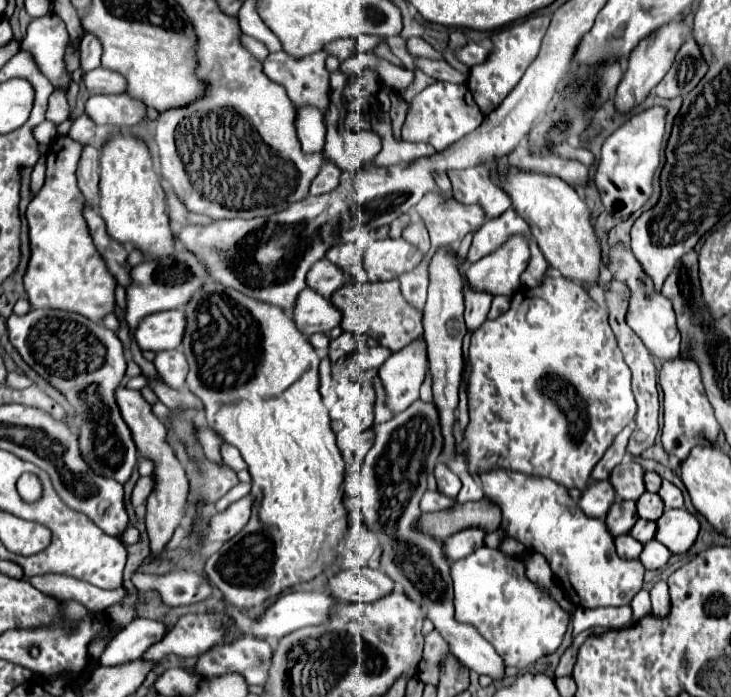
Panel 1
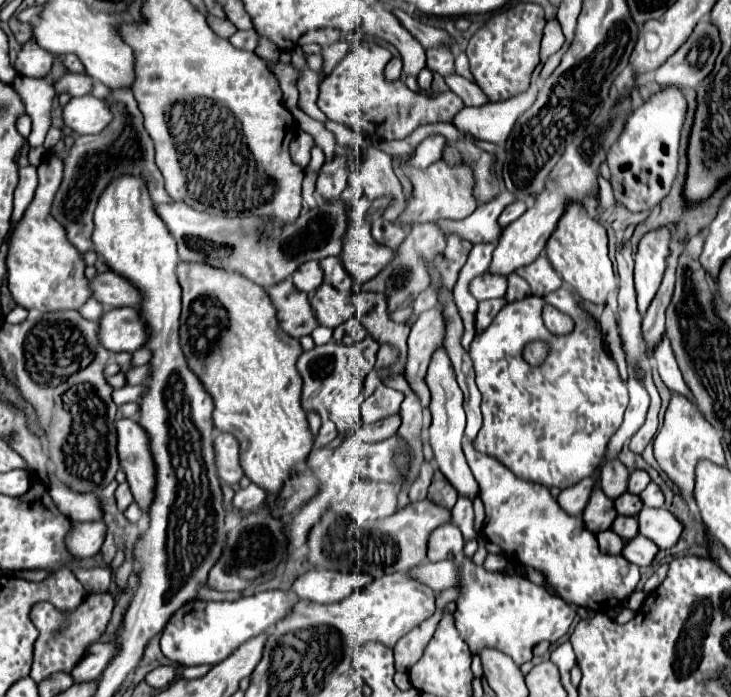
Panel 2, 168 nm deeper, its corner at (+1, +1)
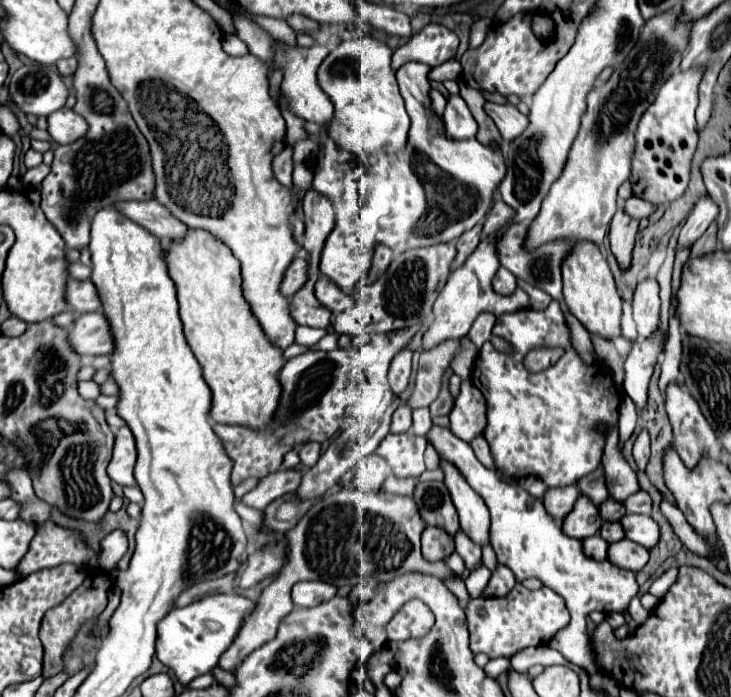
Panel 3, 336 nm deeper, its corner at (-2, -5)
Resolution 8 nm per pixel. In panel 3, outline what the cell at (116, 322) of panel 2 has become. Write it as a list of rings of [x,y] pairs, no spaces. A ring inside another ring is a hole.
[[[89,312],[75,318],[69,330],[69,344],[81,356],[99,356],[113,352],[109,324],[101,312]]]

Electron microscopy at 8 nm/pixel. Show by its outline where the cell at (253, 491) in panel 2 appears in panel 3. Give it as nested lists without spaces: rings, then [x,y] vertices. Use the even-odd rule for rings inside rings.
[[[277,470],[265,478],[261,478],[259,486],[243,496],[243,502],[253,508],[267,508],[273,500],[281,498],[283,494],[295,492],[301,484],[301,476],[305,470]]]

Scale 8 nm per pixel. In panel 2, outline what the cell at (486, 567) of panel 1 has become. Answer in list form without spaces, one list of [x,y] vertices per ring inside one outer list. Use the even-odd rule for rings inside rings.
[[[466,556],[458,562],[458,582],[454,588],[460,592],[456,598],[454,624],[470,650],[476,652],[482,646],[496,648],[508,654],[518,666],[532,658],[532,648],[538,642],[558,642],[576,616],[562,598],[550,596],[528,578],[500,570],[488,572]]]

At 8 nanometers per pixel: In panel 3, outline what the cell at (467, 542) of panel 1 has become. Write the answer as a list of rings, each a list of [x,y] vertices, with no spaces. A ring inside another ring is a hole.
[[[427,526],[425,532],[421,534],[421,552],[425,556],[425,560],[435,562],[435,560],[445,560],[445,556],[449,556],[455,550],[453,538],[443,532],[441,528],[435,526]]]

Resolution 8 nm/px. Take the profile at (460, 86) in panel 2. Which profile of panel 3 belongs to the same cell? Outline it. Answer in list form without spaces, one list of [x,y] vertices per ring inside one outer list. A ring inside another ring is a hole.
[[[487,102],[485,106],[487,114],[497,122],[497,128],[501,128],[501,138],[509,144],[519,136],[529,126],[529,118],[517,110],[513,104],[491,104]]]

